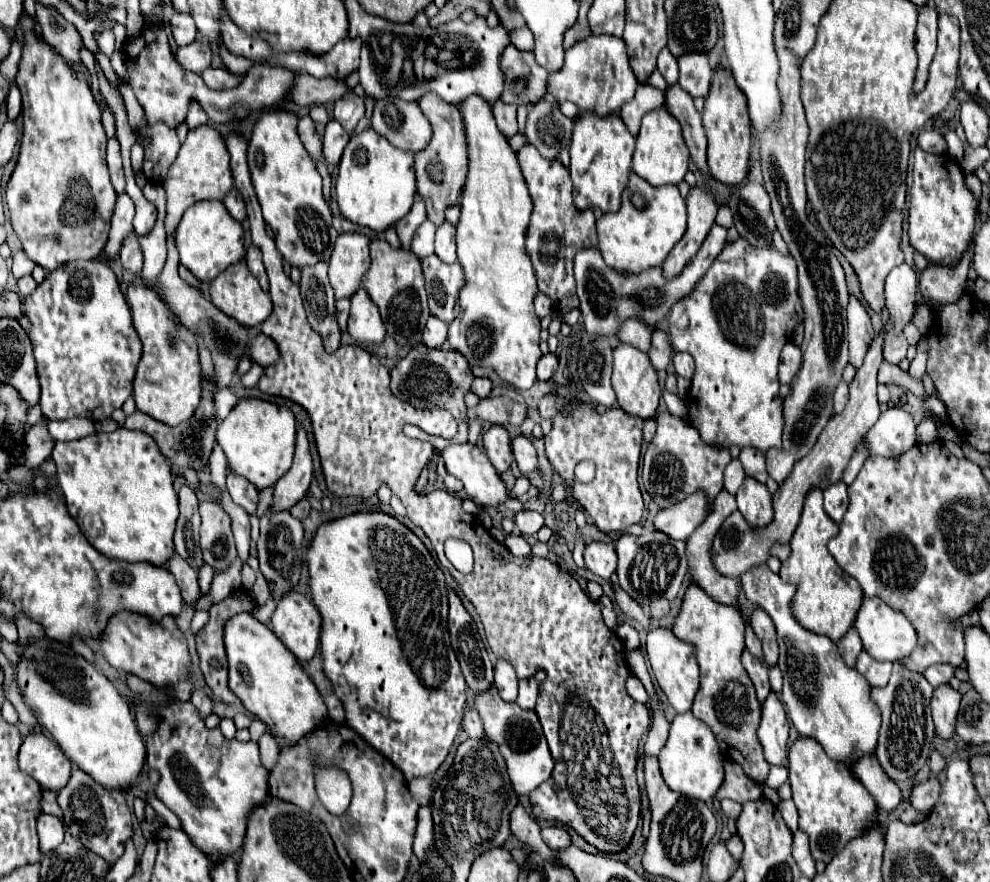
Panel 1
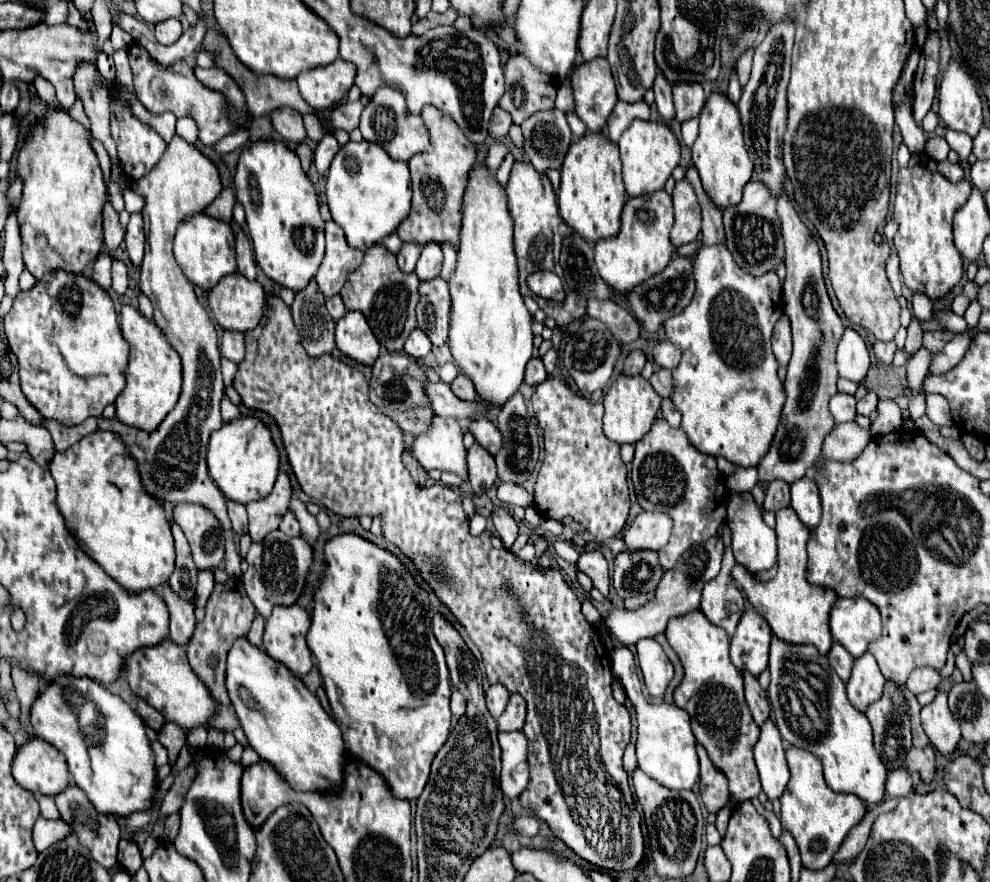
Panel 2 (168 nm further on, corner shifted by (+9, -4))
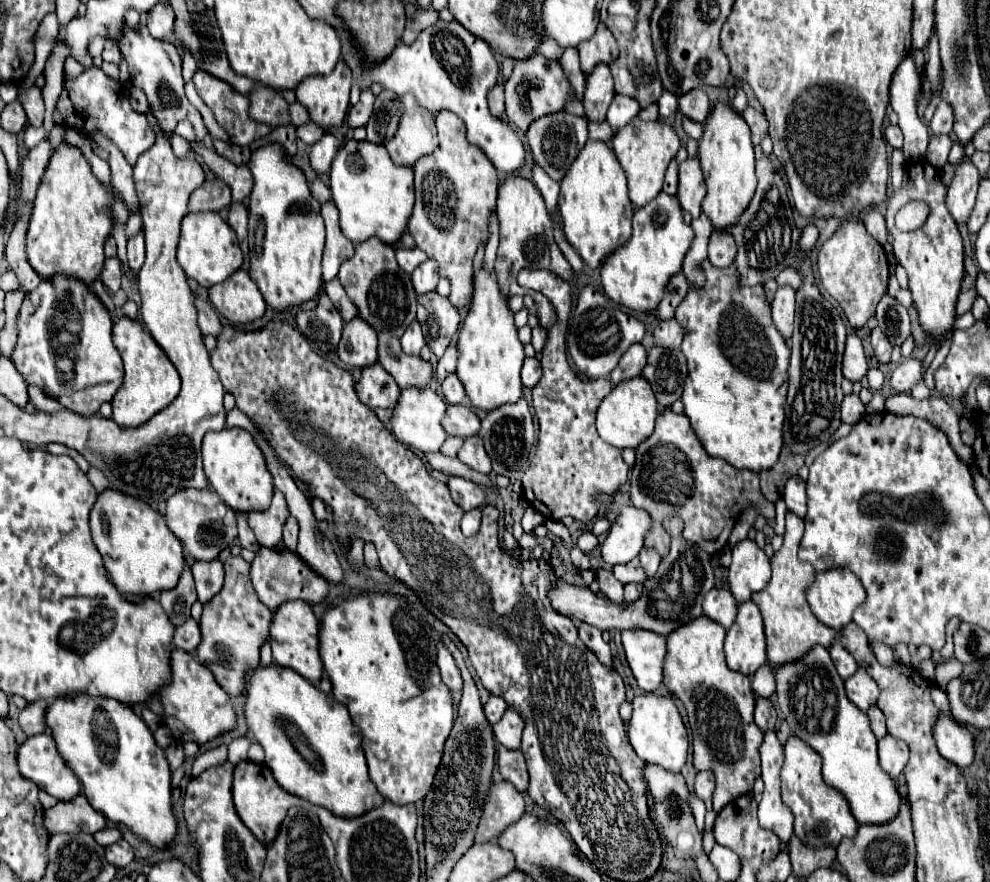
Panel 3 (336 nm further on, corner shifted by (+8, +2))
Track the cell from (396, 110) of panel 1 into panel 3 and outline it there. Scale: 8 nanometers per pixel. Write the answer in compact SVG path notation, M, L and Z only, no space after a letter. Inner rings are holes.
M377 96L373 114L365 128L367 128L367 140L385 146L395 164L413 166L421 156L431 154L437 148L437 130L435 130L433 112L419 108L411 96L393 98L393 100L385 100L383 96Z

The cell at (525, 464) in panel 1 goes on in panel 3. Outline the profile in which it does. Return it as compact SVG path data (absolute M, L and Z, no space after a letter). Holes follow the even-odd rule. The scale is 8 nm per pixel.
M463 404L457 406L447 406L447 416L443 418L443 428L451 436L459 438L469 438L477 436L481 428L481 418L475 414L473 408L467 408Z

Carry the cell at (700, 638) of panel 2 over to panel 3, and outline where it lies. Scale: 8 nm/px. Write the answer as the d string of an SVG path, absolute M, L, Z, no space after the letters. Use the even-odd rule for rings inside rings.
M699 616L669 634L667 660L663 668L663 684L683 702L689 716L693 764L697 770L711 770L715 774L715 812L721 812L729 802L753 790L753 782L761 774L759 746L763 740L763 734L753 720L755 698L751 682L745 674L729 670L723 642L725 628L711 618Z

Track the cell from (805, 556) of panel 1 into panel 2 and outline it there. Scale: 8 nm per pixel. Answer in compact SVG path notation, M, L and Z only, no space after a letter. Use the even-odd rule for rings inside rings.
M784 508L776 514L776 536L778 536L778 572L764 584L754 584L750 576L736 564L732 568L734 584L744 588L750 604L760 616L764 616L772 628L772 634L788 644L814 644L822 654L828 654L832 646L832 634L828 632L828 608L836 600L836 592L824 586L812 586L806 582L806 540L810 530L800 524L798 516Z

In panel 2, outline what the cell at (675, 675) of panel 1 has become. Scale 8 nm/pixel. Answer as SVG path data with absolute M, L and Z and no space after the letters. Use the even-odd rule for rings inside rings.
M654 638L638 640L636 658L650 696L664 696L670 680L674 678L674 666L662 644Z

